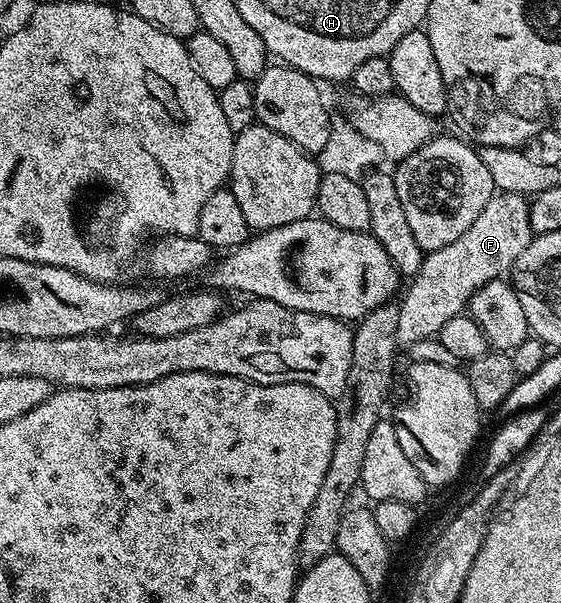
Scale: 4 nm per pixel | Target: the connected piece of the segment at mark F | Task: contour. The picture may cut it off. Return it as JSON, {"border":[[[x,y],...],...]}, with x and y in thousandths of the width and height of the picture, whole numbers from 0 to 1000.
{"border":[[[923,320],[879,322],[872,337],[859,347],[850,363],[806,403],[781,416],[758,421],[752,443],[731,463],[733,473],[720,496],[711,501],[709,547],[704,551],[706,569],[711,577],[725,579],[742,567],[768,562],[783,554],[788,541],[797,531],[822,524],[832,506],[850,486],[870,468],[889,464],[911,451],[911,443],[922,433],[923,423],[930,420],[948,400],[952,391],[943,373],[941,342],[943,332]]]}

